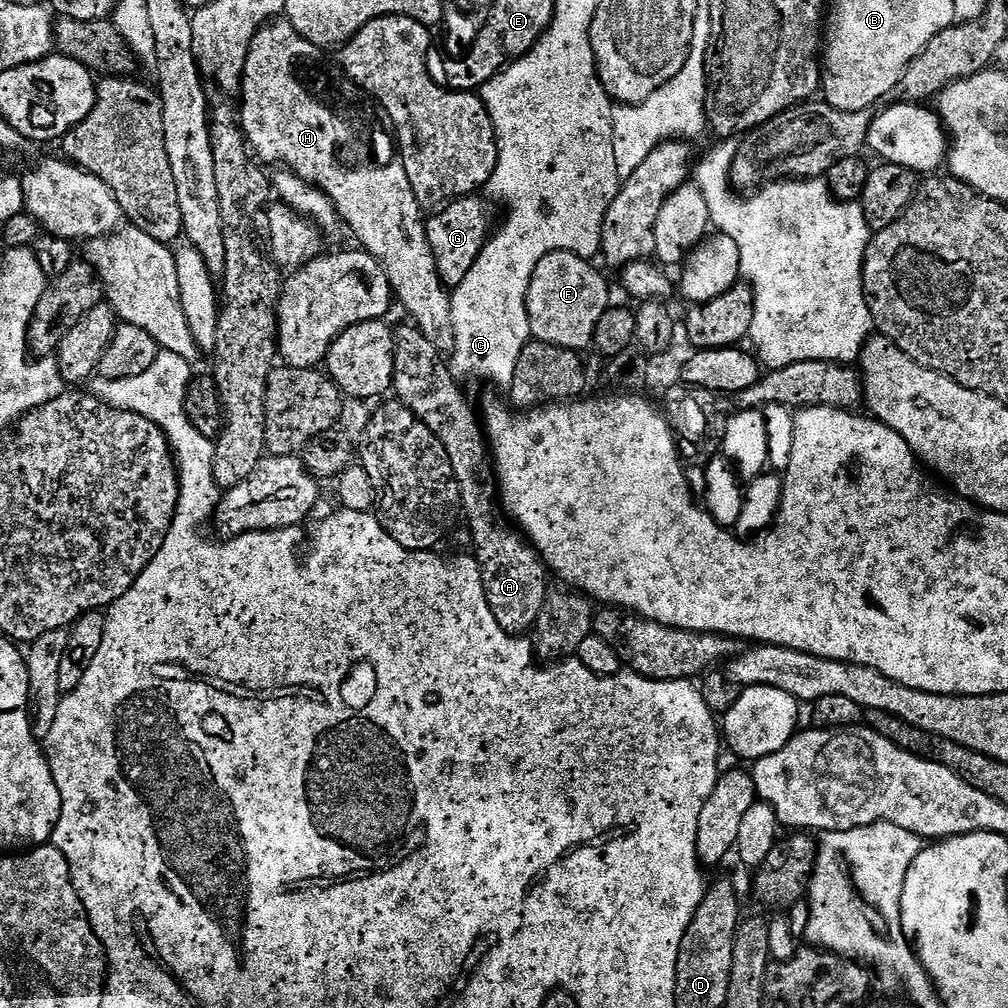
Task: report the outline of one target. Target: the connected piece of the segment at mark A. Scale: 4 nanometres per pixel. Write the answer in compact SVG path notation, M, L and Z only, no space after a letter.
M412 322L405 323L401 328L397 327L394 332L396 345L392 386L395 399L408 407L441 440L449 456L449 464L460 483L462 516L464 520L468 519L468 528L472 531L472 544L476 547L474 555L479 561L480 577L486 590L486 602L490 606L490 614L494 614L494 622L498 622L498 626L502 626L502 630L506 630L511 636L524 636L531 633L536 619L542 613L542 606L546 602L550 587L549 569L541 560L539 552L505 519L498 507L498 496L490 479L490 448L486 443L486 433L477 413L476 416L472 413L472 408L468 405L463 390L460 389L461 381L454 375L453 369L446 363L442 353L435 348L434 343L422 334L422 330Z

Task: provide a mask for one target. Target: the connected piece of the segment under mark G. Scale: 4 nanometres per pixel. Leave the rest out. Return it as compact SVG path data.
M473 194L447 203L427 217L425 230L430 250L433 251L441 281L447 289L457 288L466 274L470 274L470 266L474 266L478 254L482 254L488 237L494 231L492 211L493 205L483 195Z

